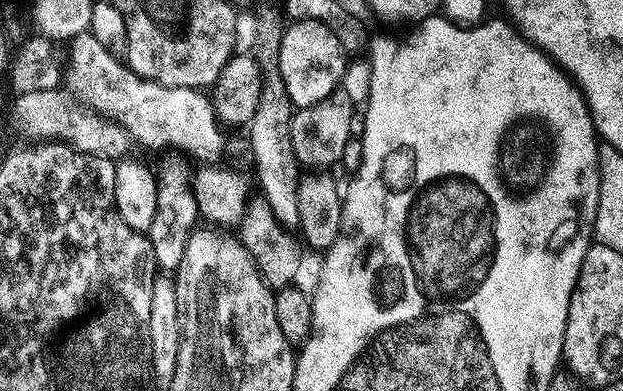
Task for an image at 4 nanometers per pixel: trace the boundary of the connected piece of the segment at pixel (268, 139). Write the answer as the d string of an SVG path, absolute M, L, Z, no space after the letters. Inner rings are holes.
M266 59L263 64L265 73L265 89L260 94L259 110L255 110L252 120L247 126L249 131L249 148L253 151L253 164L257 167L257 180L261 183L263 198L271 206L275 218L286 230L300 229L299 202L299 166L292 150L289 138L289 124L292 122L295 109L287 90L283 86L281 72L277 68L276 59Z

